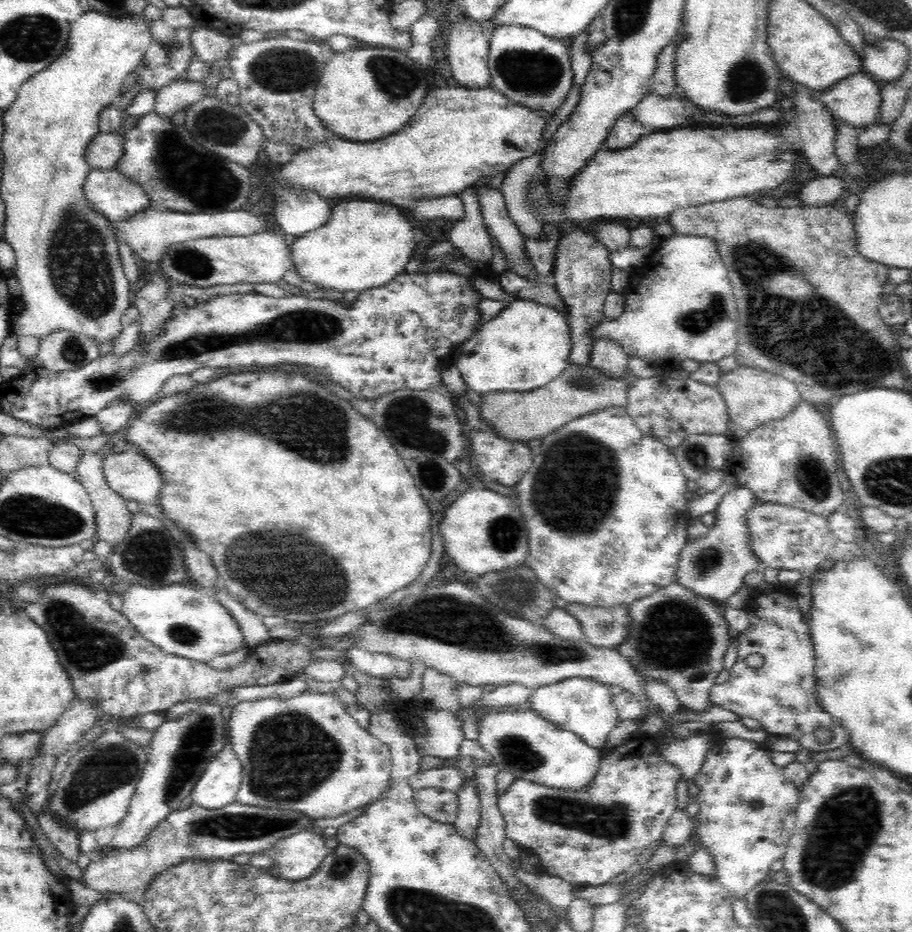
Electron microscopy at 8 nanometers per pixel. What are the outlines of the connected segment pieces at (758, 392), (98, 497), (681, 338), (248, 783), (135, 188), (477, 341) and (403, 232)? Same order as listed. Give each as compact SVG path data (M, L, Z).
M744 365L730 374L723 374L716 385L726 401L729 426L733 438L744 438L750 431L790 414L802 401L796 383L767 370L750 368Z
M90 451L81 456L80 462L76 467L76 474L82 486L86 488L86 493L90 495L90 501L96 512L96 539L106 540L112 547L115 547L122 539L128 536L132 528L133 514L128 511L127 501L122 496L114 493L105 481L103 475L103 453Z
M673 232L670 238L657 242L644 262L630 270L629 285L622 294L624 312L616 319L604 319L590 330L595 339L610 338L630 357L642 358L660 372L680 370L684 360L718 362L733 355L738 344L739 312L736 295L716 243L707 236L686 236Z
M308 689L294 698L262 698L239 702L227 714L227 743L243 768L236 802L303 812L310 818L336 818L354 808L376 802L390 786L392 757L386 743L372 736L348 714L348 704L341 703L333 692L316 694Z
M92 169L84 182L90 207L112 222L128 220L154 206L142 185L114 169Z
M517 300L505 303L503 309L492 319L482 323L479 329L461 346L461 355L454 359L453 363L457 365L466 381L467 388L475 390L480 396L486 393L495 393L500 391L529 391L540 388L564 372L566 365L569 363L568 357L572 348L571 326L569 319L564 313L556 310L556 307L536 303L534 301Z
M368 199L335 202L328 222L291 240L293 266L303 280L342 293L388 284L405 270L417 250L411 216L401 205Z

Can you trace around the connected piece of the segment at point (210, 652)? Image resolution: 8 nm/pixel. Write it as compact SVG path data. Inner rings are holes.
M182 583L161 587L125 584L119 586L119 589L123 595L121 613L146 641L159 646L165 653L208 663L215 656L245 647L244 635L238 627L238 622L232 618L228 609L215 599L209 589Z

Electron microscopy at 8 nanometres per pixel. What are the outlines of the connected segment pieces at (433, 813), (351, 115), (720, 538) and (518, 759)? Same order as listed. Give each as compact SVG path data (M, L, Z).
M436 787L421 788L413 791L413 799L418 812L432 820L450 824L456 820L459 800L455 791Z
M374 46L352 49L325 62L313 109L330 135L354 142L374 141L407 124L423 104L428 84L428 75L403 52Z
M739 486L736 490L729 491L724 497L720 505L716 508L715 514L717 520L714 526L710 527L710 532L705 538L689 541L685 544L680 554L680 564L676 570L675 582L685 586L688 590L696 593L698 596L709 598L714 602L726 605L728 598L734 596L740 587L744 584L744 577L753 570L762 570L760 559L754 555L751 550L750 531L746 525L746 514L748 510L752 510L752 506L758 502L758 498L750 488Z
M501 709L494 713L488 713L479 721L479 737L477 740L481 747L490 753L493 764L498 770L512 773L515 779L524 779L542 786L576 792L583 791L596 778L596 772L600 768L599 762L606 754L601 749L588 746L581 736L572 731L564 730L560 725L542 718L532 709Z

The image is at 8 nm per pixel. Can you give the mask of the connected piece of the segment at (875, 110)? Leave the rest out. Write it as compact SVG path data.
M864 73L848 76L834 88L813 94L833 116L850 126L860 129L879 121L880 86Z

